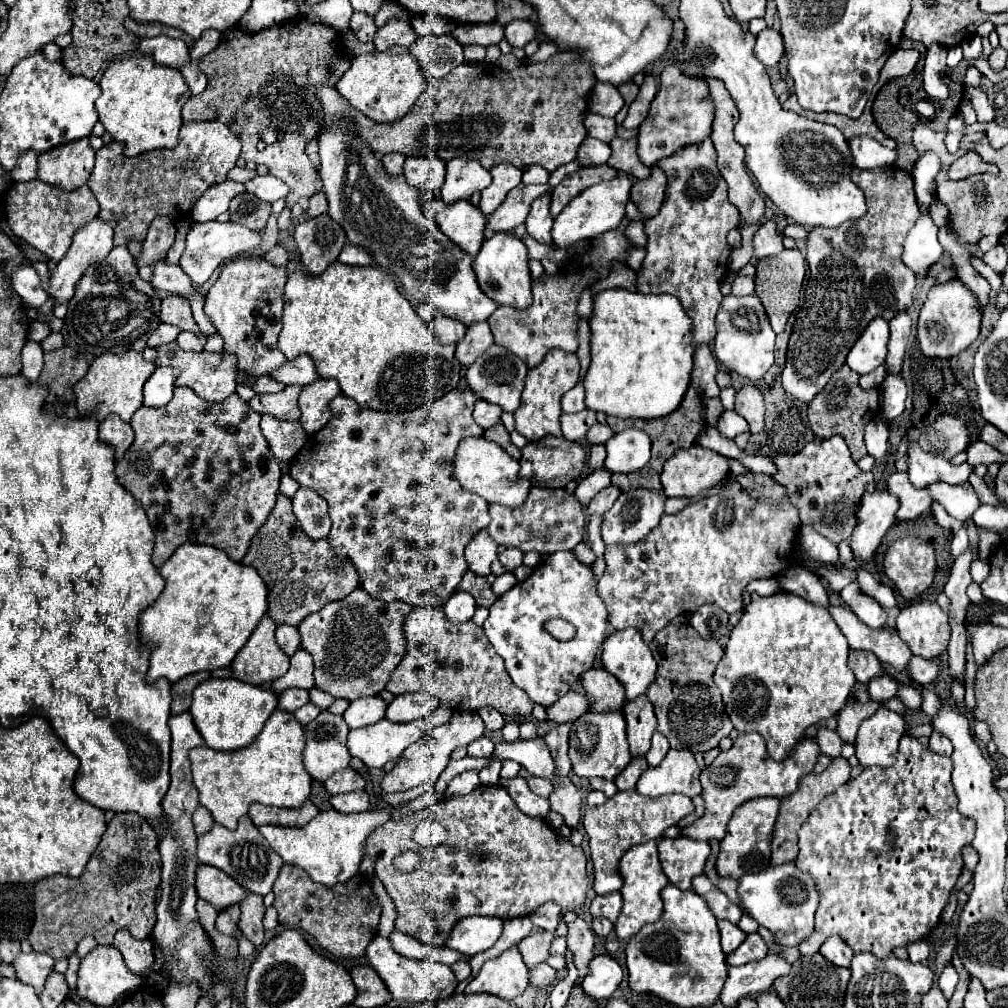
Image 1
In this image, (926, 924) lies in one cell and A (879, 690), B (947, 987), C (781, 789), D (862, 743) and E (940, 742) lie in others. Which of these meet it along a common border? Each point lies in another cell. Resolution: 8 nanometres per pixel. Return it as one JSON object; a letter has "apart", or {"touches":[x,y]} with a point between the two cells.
{"A":"apart","B":"apart","C":"apart","D":{"touches":[895,758]},"E":{"touches":[938,752]}}

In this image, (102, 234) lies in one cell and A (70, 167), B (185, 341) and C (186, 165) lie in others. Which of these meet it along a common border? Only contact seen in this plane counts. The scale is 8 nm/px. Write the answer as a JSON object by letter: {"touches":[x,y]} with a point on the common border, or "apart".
{"A":"apart","B":"apart","C":{"touches":[113,227]}}

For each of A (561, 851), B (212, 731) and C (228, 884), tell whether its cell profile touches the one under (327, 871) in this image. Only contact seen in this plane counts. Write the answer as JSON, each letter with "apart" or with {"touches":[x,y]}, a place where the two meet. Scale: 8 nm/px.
{"A":{"touches":[370,832]},"B":"apart","C":"apart"}

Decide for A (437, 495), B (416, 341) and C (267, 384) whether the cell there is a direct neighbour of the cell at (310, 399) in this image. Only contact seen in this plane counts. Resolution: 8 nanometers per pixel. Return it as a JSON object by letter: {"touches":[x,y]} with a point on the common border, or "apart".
{"A":{"touches":[329,418]},"B":{"touches":[336,382]},"C":"apart"}

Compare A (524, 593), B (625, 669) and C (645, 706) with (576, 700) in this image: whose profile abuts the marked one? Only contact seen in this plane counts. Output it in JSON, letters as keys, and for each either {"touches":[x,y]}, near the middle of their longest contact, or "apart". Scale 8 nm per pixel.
{"A":{"touches":[558,699]},"B":"apart","C":"apart"}

